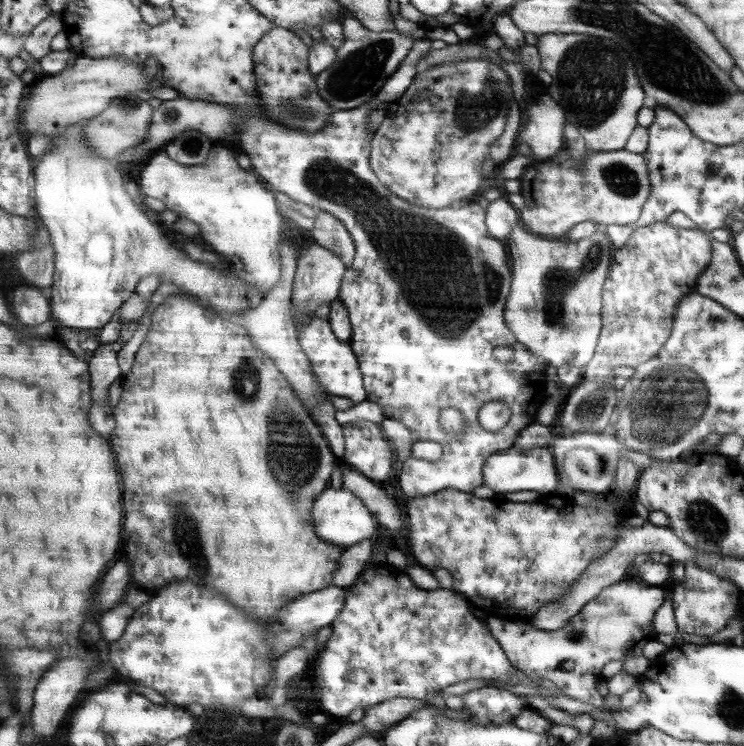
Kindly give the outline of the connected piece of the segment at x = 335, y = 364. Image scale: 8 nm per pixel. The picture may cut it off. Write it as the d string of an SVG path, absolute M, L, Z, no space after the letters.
M324 312L312 317L312 322L308 325L298 324L297 336L300 338L299 342L302 350L304 350L310 364L312 364L312 372L322 382L324 390L328 390L334 396L350 398L355 404L368 400L364 376L362 376L360 362L357 360L356 353L354 353L349 341L338 340L338 336L333 332L332 325Z

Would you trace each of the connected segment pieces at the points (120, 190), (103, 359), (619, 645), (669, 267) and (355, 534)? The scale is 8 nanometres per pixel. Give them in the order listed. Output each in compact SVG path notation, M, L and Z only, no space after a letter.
M84 120L61 132L57 142L66 142L54 148L40 164L36 164L36 201L40 220L50 233L56 249L57 271L55 285L49 293L53 301L53 318L56 322L56 338L62 328L76 332L88 332L100 336L100 330L114 318L114 312L125 304L137 289L137 284L150 275L158 275L160 282L172 281L180 292L199 302L208 302L218 312L242 315L244 309L250 308L246 300L248 285L243 284L234 271L210 267L207 263L194 261L174 248L164 236L156 222L152 222L126 194L124 190L124 168L116 168L112 160L98 157L92 148L86 146Z
M120 338L114 343L102 344L90 361L90 368L92 368L93 373L93 397L95 403L109 400L112 384L122 375L116 358L124 345Z
M625 577L606 586L559 630L539 630L531 624L495 616L490 616L486 624L510 663L522 669L534 683L549 685L570 698L590 702L604 712L607 709L604 707L603 693L596 692L602 668L610 660L643 655L644 645L657 639L652 622L662 603L664 590L660 587L646 586L636 582L636 578Z
M652 224L634 230L630 239L620 249L613 251L613 262L606 279L601 319L604 321L601 328L600 342L597 344L596 354L588 363L583 363L582 376L586 380L598 382L616 382L614 368L618 366L638 365L656 357L658 350L662 350L662 344L666 344L673 334L674 315L678 306L686 296L696 292L696 283L700 274L706 270L712 258L712 241L710 235L702 229L674 228L672 224Z
M335 486L326 489L317 497L313 504L313 522L315 522L315 531L319 537L328 543L340 545L340 547L358 544L358 542L372 537L376 530L376 520L370 514L365 502L355 496L351 490Z

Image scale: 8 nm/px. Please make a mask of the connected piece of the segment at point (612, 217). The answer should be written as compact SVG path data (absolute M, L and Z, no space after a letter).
M563 146L553 158L529 162L525 169L526 171L524 170L524 174L519 178L522 185L520 194L525 198L526 203L525 207L519 210L520 220L530 233L545 238L564 238L570 232L570 228L587 220L606 226L608 224L632 225L638 220L642 206L652 192L648 162L640 154L633 154L625 149L602 153L591 152L584 163L578 164Z

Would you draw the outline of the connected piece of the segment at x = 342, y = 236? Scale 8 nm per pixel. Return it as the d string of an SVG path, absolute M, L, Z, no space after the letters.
M319 210L311 231L312 242L336 253L346 268L352 265L355 257L354 239L346 230L346 225L328 211Z

